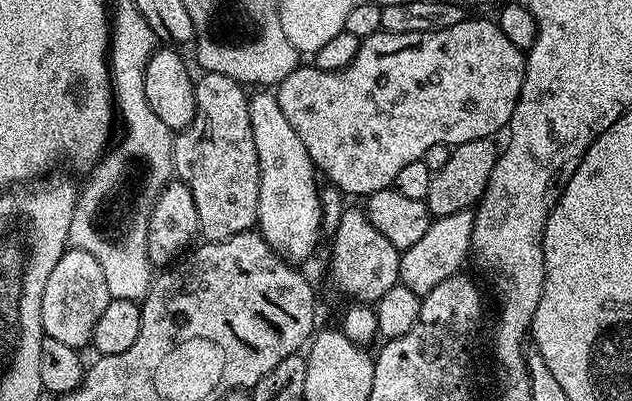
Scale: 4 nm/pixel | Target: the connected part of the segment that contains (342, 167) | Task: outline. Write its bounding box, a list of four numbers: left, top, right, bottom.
[275,18,526,198]

